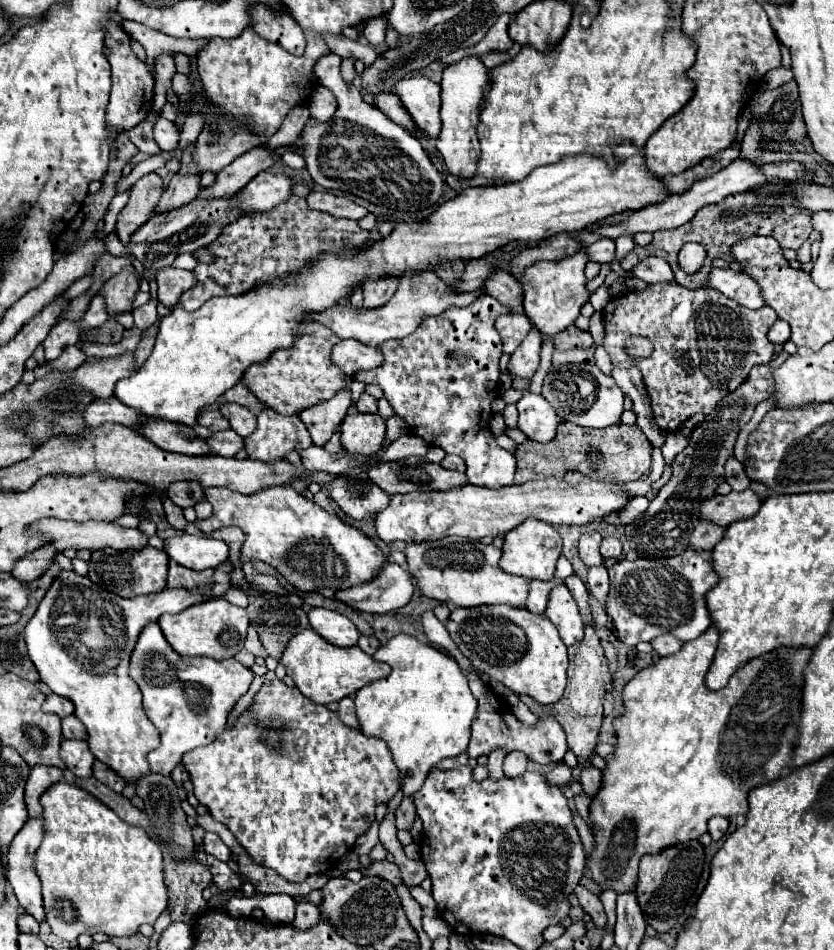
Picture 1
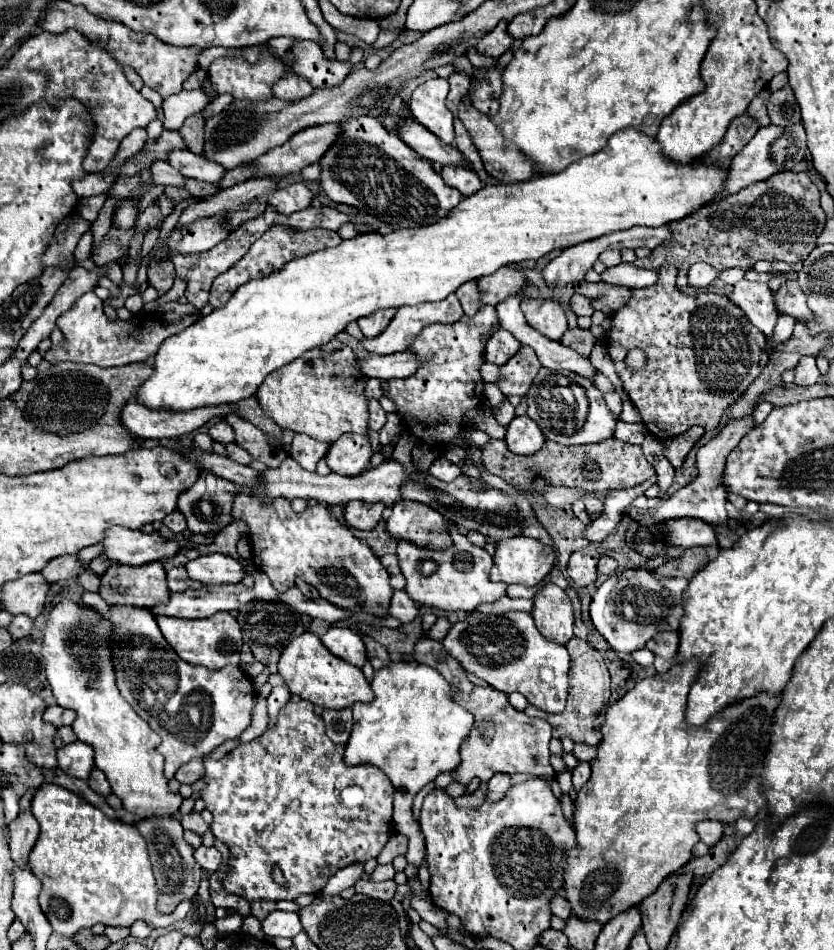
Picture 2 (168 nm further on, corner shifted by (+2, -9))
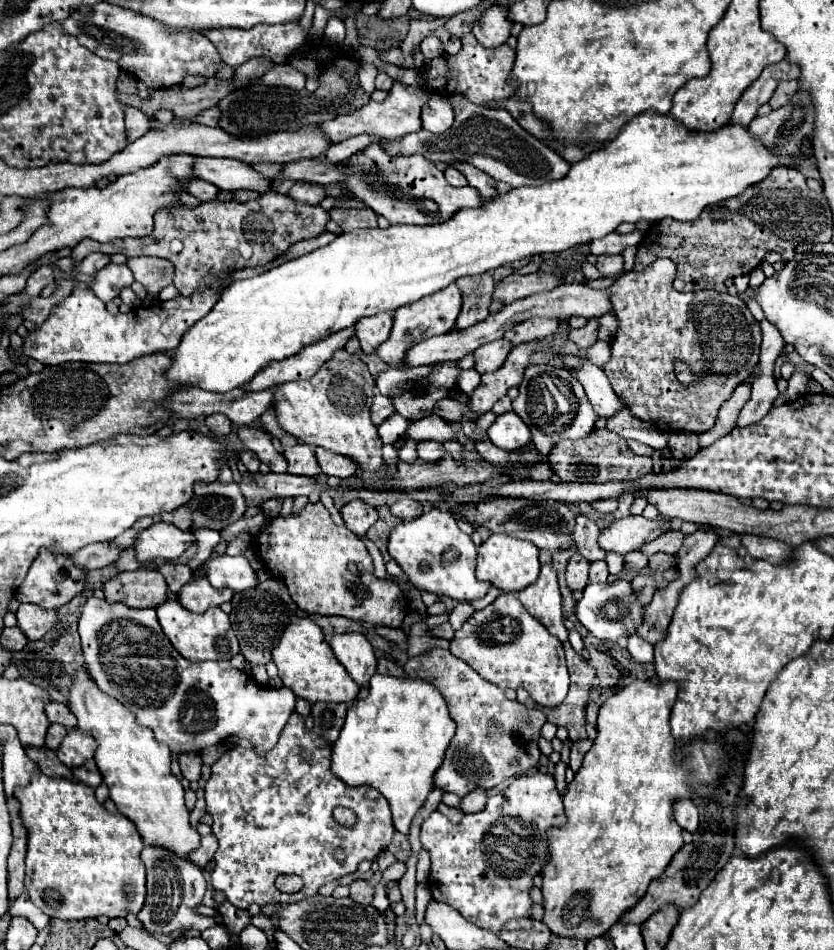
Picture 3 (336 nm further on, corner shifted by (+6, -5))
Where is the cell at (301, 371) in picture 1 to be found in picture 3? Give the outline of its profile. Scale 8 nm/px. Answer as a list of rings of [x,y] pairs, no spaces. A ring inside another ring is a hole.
[[[341,349],[311,377],[311,381],[283,383],[275,387],[275,413],[279,425],[305,445],[329,449],[333,453],[349,457],[353,463],[357,463],[359,469],[375,473],[383,465],[383,441],[379,439],[377,427],[369,417],[373,391],[375,381],[367,365],[357,355],[349,355],[345,349]]]

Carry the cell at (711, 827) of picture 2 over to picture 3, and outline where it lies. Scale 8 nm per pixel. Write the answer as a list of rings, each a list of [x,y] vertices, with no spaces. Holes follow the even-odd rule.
[[[679,799],[673,803],[673,817],[681,829],[695,833],[699,827],[699,811],[691,799]]]

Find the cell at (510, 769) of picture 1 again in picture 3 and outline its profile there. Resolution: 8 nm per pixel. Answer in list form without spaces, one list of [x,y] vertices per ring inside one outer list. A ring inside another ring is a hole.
[[[475,789],[473,793],[465,795],[459,803],[459,811],[463,813],[477,813],[485,807],[485,801],[487,801],[487,793],[483,789]]]

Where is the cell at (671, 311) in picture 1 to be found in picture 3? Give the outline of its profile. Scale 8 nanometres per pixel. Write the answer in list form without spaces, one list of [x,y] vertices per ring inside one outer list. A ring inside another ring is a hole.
[[[657,259],[653,265],[647,265],[643,271],[631,271],[631,273],[623,273],[611,287],[609,287],[609,293],[611,293],[611,301],[613,301],[613,313],[615,317],[619,319],[619,331],[617,331],[617,337],[611,341],[611,359],[609,363],[603,367],[607,379],[611,381],[615,393],[623,399],[623,403],[627,405],[627,409],[641,421],[649,421],[649,423],[655,423],[661,431],[665,433],[675,433],[675,431],[691,431],[691,433],[703,433],[707,429],[713,427],[715,419],[717,419],[717,411],[719,407],[731,397],[731,393],[735,391],[737,385],[749,381],[753,377],[753,371],[759,363],[759,347],[761,347],[761,327],[759,327],[759,321],[751,315],[751,311],[747,309],[745,303],[741,303],[739,297],[731,295],[731,293],[719,293],[719,291],[695,291],[695,293],[679,293],[673,289],[673,273],[675,273],[675,265],[673,261],[669,259]],[[675,359],[681,359],[689,365],[693,365],[695,371],[701,373],[701,379],[691,385],[691,389],[683,389],[683,385],[677,381],[675,377],[675,371],[673,371],[673,361]]]

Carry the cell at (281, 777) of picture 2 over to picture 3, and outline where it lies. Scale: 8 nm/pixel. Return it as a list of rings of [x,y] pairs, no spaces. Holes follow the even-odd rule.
[[[293,713],[291,721],[289,721],[289,723],[285,725],[285,729],[281,731],[279,743],[277,743],[275,749],[271,749],[265,757],[259,757],[255,751],[247,751],[247,749],[243,749],[243,747],[235,747],[235,749],[231,749],[231,751],[225,751],[225,753],[221,755],[221,759],[211,765],[211,771],[213,771],[213,773],[211,773],[211,779],[209,779],[207,785],[205,785],[205,801],[207,801],[207,813],[213,817],[213,833],[215,833],[215,837],[219,839],[219,849],[217,849],[217,853],[215,853],[215,869],[213,869],[213,881],[211,881],[211,883],[213,883],[213,887],[215,887],[217,891],[223,891],[223,893],[227,895],[227,901],[229,901],[229,903],[233,903],[233,905],[239,907],[239,909],[247,909],[247,907],[253,905],[253,903],[255,903],[255,905],[261,905],[261,907],[263,907],[263,905],[269,905],[269,903],[295,903],[295,901],[301,901],[301,899],[305,899],[305,897],[317,895],[317,891],[319,891],[321,885],[325,885],[325,883],[329,883],[329,881],[335,881],[335,879],[339,879],[339,877],[343,877],[343,875],[347,875],[347,873],[357,871],[357,865],[359,865],[361,861],[365,861],[365,859],[375,859],[383,849],[387,849],[387,845],[389,845],[389,841],[391,841],[391,837],[393,837],[393,833],[395,833],[395,827],[393,827],[393,821],[391,821],[389,803],[385,801],[385,797],[381,797],[381,793],[377,793],[375,789],[369,789],[369,787],[349,787],[349,785],[345,785],[343,781],[339,781],[339,779],[331,773],[331,747],[329,747],[329,743],[325,743],[325,739],[317,737],[313,731],[307,731],[299,713]],[[337,805],[349,807],[351,811],[355,811],[355,815],[357,815],[355,825],[343,827],[343,825],[339,825],[339,823],[333,819],[333,809],[335,809]],[[337,847],[341,847],[341,849],[347,853],[345,863],[337,863],[337,861],[333,859],[333,853],[335,853]],[[283,873],[295,873],[295,875],[299,875],[299,877],[303,879],[303,883],[305,883],[303,889],[301,889],[299,893],[295,893],[295,895],[285,895],[285,893],[281,893],[281,891],[275,887],[275,879],[277,879],[279,875],[283,875]]]

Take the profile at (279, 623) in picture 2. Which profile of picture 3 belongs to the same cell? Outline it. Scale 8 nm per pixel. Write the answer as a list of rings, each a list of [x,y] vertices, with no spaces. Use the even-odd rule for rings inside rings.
[[[275,577],[269,581],[263,581],[253,589],[235,593],[231,599],[231,605],[233,605],[231,625],[233,625],[233,631],[237,633],[245,661],[249,661],[251,665],[267,665],[271,661],[273,647],[277,647],[281,633],[285,631],[285,627],[289,625],[289,621],[295,617],[295,611],[297,611],[297,605],[289,597],[285,583]]]

